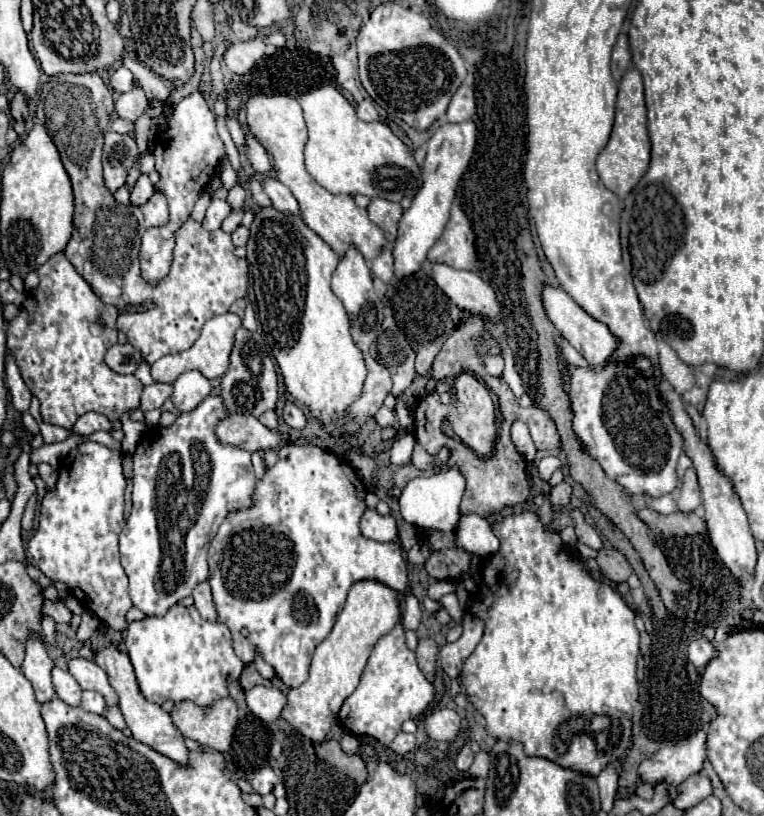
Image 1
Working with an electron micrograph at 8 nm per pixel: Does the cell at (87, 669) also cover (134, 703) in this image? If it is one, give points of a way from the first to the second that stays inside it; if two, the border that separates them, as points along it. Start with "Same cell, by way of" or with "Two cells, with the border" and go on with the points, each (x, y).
Two cells, with the border (94, 660), (107, 673), (109, 684), (112, 686), (112, 689), (115, 689), (116, 697), (118, 697), (119, 699), (118, 707)

